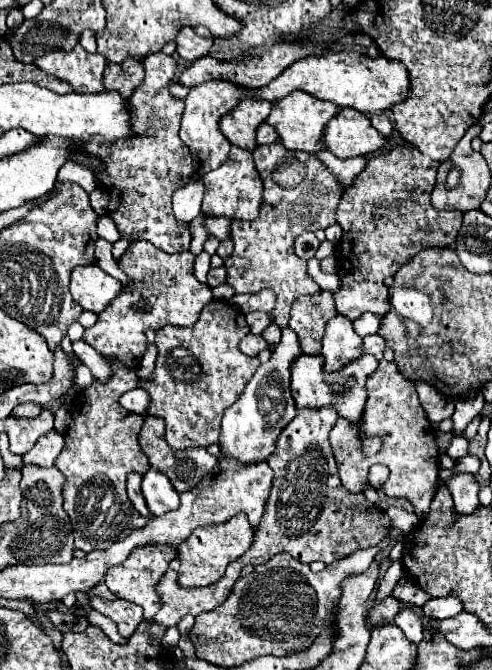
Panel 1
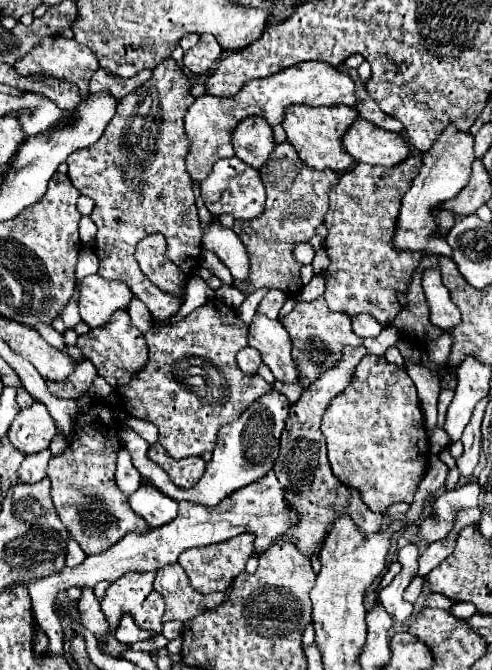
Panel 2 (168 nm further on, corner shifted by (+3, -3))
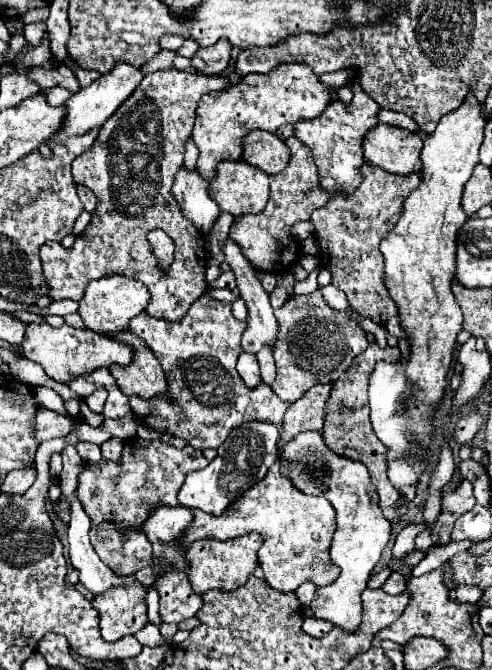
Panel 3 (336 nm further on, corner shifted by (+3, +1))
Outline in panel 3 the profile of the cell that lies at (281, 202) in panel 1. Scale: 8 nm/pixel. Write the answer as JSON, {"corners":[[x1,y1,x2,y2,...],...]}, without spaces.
{"corners":[[290,136,286,144,292,152,292,158,288,168,282,174,270,176,268,206,262,210,262,214,234,218,228,234,228,238,232,238,240,246,242,254,250,260,250,264,262,272,290,270,290,266,298,260,300,252,298,252,298,242,290,236,288,228,294,222,310,220,310,214,316,208,322,208,330,198,326,192,322,192,318,184,318,170,310,156,310,148,306,148,306,144,302,144,296,136]]}

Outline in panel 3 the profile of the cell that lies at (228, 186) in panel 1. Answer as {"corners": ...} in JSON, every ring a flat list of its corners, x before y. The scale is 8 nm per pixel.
{"corners":[[220,162,218,174,210,182,210,196,222,212,232,216,260,214,270,194,268,174,246,162]]}

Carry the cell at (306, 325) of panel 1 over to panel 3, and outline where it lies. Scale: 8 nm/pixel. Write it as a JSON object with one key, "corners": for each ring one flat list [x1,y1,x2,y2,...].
{"corners":[[316,290,308,296,292,296,286,304,274,310,278,320,278,340,274,344,274,358,278,376,272,390,280,400,294,402,316,384,332,384,338,380,352,360,368,348,368,338,348,310,330,308]]}

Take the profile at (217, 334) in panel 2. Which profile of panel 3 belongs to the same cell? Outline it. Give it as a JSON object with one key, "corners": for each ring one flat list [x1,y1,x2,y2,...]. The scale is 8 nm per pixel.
{"corners":[[202,294,198,300,194,300,186,316,176,322,158,320,146,312,136,316,130,322,130,332,144,340,162,364,170,394,168,400,166,396,152,400,140,400,138,396,132,396,130,406,138,416,136,420,160,434,184,438,196,450,218,448,234,428,250,420,270,422,280,430,282,416,290,404,282,402,266,384,246,388,236,372,244,328,246,324,232,316,228,302,220,302,208,294]]}

